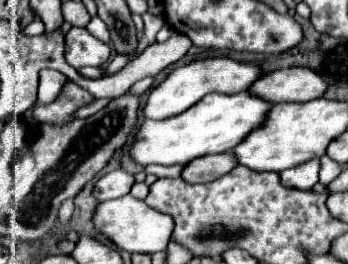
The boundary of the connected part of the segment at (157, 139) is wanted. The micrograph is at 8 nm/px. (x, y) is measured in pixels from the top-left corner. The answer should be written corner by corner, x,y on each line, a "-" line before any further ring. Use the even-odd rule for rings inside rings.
239,91
235,95
211,93
179,117
171,117
167,121
145,119
135,135
135,143
131,145
131,157
141,165
187,165
189,161
203,155
231,151
253,129
259,129
259,125
265,123
271,107
271,101
263,101
257,95
253,97
251,91

